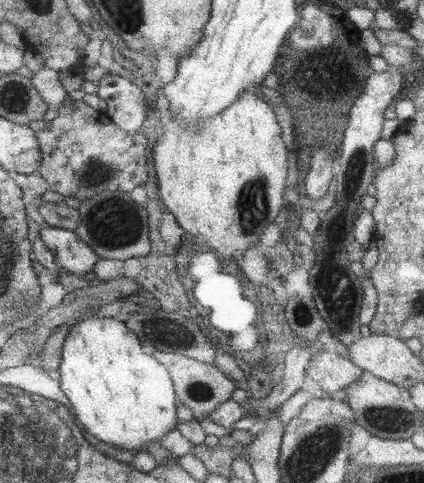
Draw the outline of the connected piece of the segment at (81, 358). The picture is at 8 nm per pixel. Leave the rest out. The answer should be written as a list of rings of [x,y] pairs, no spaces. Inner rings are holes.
[[[93,311],[71,325],[57,376],[62,380],[63,392],[71,401],[84,431],[111,446],[123,450],[147,450],[146,446],[161,441],[181,423],[177,418],[180,403],[172,375],[164,363],[144,351],[141,340],[129,330],[125,321],[117,321],[111,316],[99,317]]]

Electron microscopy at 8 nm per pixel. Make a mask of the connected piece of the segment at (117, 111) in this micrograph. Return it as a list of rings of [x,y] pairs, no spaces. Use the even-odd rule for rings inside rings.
[[[106,75],[98,87],[99,97],[107,102],[106,113],[113,122],[131,134],[138,133],[147,117],[147,96],[129,78]]]

